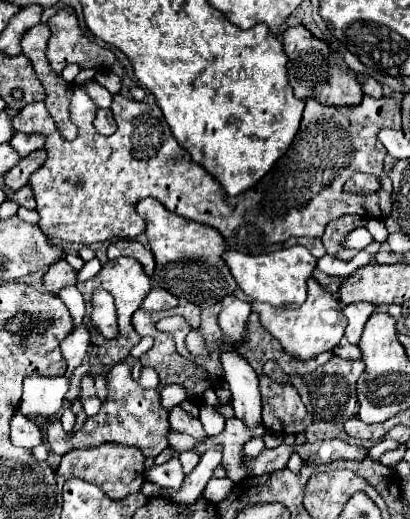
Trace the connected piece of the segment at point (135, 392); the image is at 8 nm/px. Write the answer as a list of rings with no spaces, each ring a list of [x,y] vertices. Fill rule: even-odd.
[[[128,363],[114,365],[106,379],[108,379],[108,399],[102,403],[100,411],[94,417],[86,419],[82,429],[66,433],[62,429],[62,423],[56,417],[30,415],[28,419],[32,419],[42,431],[46,425],[46,441],[50,445],[50,451],[56,455],[66,455],[68,451],[82,449],[82,447],[98,447],[102,443],[120,443],[120,445],[138,447],[144,457],[158,457],[168,445],[166,433],[170,431],[168,413],[162,409],[158,401],[158,391],[142,389],[134,381],[132,367]]]

